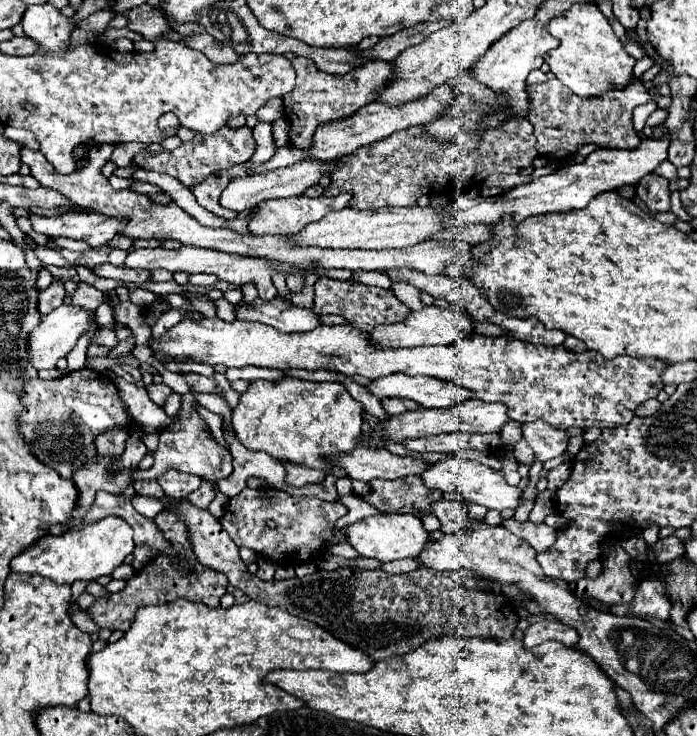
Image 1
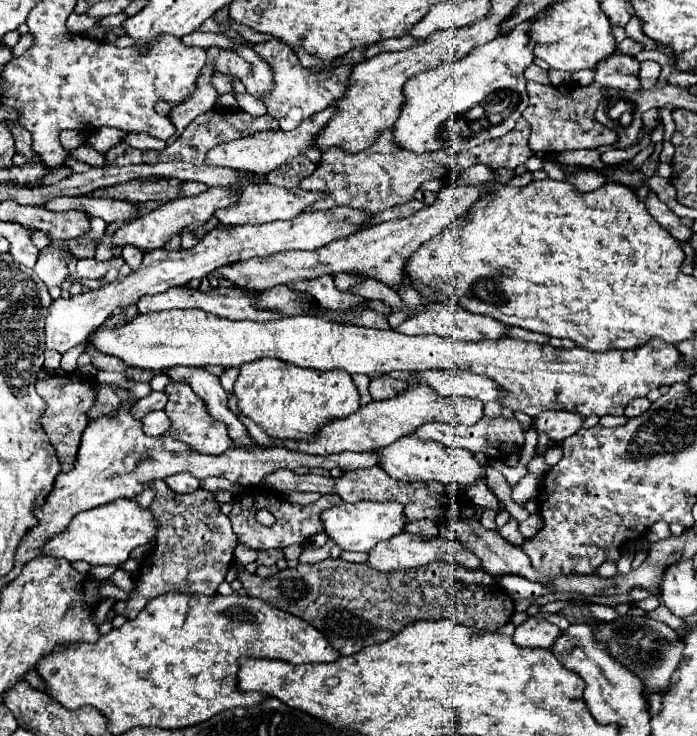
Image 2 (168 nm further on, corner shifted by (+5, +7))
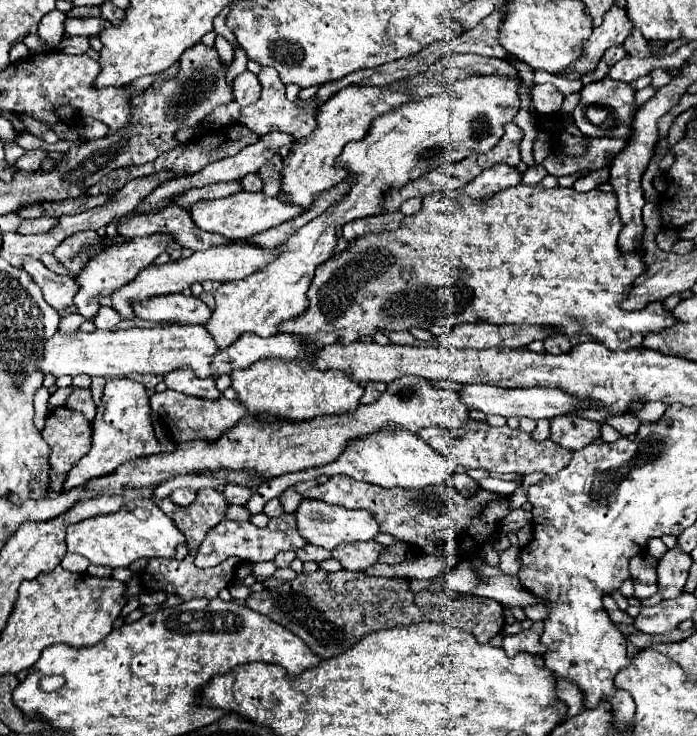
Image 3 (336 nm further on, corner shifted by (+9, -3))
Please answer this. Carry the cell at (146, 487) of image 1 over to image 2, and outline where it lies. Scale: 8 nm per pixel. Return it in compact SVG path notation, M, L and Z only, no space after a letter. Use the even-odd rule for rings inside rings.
M154 480L150 488L156 492L150 512L158 524L155 538L158 552L153 552L154 560L142 564L140 576L134 582L134 592L128 600L120 600L112 606L112 612L126 620L132 620L152 598L160 594L182 592L214 596L216 588L224 582L238 544L228 516L220 514L220 504L212 498L212 492L200 488L192 494L176 494L162 480Z

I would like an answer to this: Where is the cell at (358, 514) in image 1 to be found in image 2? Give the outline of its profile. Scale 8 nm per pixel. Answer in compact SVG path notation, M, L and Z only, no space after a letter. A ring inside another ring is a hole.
M328 537L326 544L321 548L305 547L299 557L299 562L314 564L326 559L330 556L330 549L333 545L335 545L334 541L330 537Z

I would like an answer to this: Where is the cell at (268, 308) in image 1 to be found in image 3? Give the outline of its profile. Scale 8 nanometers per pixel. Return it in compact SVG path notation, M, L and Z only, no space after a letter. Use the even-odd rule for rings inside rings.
M166 294L164 298L144 298L144 302L136 302L136 316L154 322L204 326L210 320L212 312L202 300L194 296Z

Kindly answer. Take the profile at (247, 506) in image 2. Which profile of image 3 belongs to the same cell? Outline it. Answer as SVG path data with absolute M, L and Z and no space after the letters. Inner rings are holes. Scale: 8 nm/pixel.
M284 514L280 518L272 518L268 522L266 528L258 528L254 526L252 522L236 522L236 520L222 520L218 526L214 526L204 542L200 544L198 548L198 554L194 558L194 564L198 568L212 568L220 562L224 562L226 558L230 556L238 556L240 560L244 562L250 562L250 564L256 564L256 562L262 562L262 560L274 560L274 556L278 552L284 552L284 550L298 550L302 546L306 546L308 542L298 534L296 530L296 520L294 520L294 514Z

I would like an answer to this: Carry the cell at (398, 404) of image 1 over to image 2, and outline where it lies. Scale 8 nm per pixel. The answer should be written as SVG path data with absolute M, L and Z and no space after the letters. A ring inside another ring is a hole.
M376 376L370 380L370 394L372 394L372 400L386 400L394 394L400 394L404 392L408 384L404 380L394 380L390 376Z

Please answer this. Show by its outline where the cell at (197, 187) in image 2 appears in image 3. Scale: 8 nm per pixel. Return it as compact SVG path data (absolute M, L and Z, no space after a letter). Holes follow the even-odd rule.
M238 192L220 200L200 200L190 208L192 220L206 232L218 232L230 240L244 240L254 234L260 234L272 226L278 226L294 216L302 214L300 206L284 204L278 198L270 198L264 192Z

